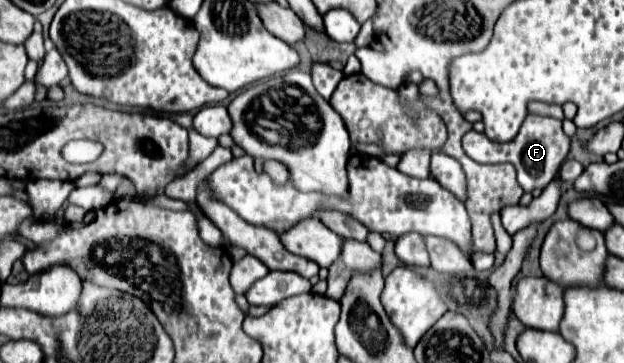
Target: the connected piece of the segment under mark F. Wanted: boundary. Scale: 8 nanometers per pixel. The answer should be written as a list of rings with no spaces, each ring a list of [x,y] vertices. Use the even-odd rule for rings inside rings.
[[[527,115],[513,141],[497,143],[485,137],[485,133],[477,133],[475,129],[471,129],[463,137],[463,149],[477,163],[511,163],[517,169],[519,185],[523,187],[523,191],[531,193],[533,189],[545,189],[553,181],[561,163],[567,159],[571,139],[563,133],[561,121],[543,115]]]

